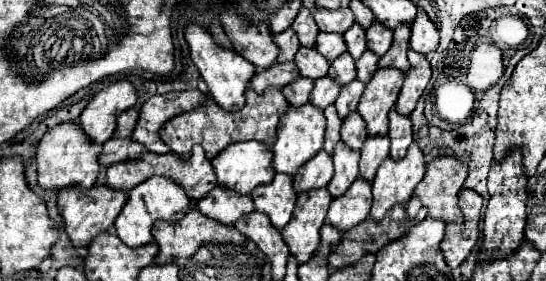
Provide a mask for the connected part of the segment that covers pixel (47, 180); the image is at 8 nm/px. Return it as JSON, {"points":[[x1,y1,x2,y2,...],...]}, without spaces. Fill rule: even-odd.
{"points":[[65,122,45,132,37,146,37,174,39,174,39,188,43,190,63,190,67,186,81,186,91,188,99,176,99,158,101,146,93,144,83,132,79,124]]}

